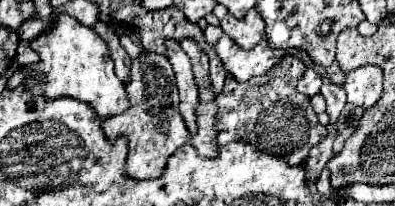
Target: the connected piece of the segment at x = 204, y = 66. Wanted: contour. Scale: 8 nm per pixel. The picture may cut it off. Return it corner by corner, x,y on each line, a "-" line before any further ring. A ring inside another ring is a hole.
181,41
183,51
189,55
189,59
193,61
193,73
197,77
197,85
201,89
201,103
213,101
215,93
211,89
211,81
209,81
209,57
201,51
201,47
195,41

